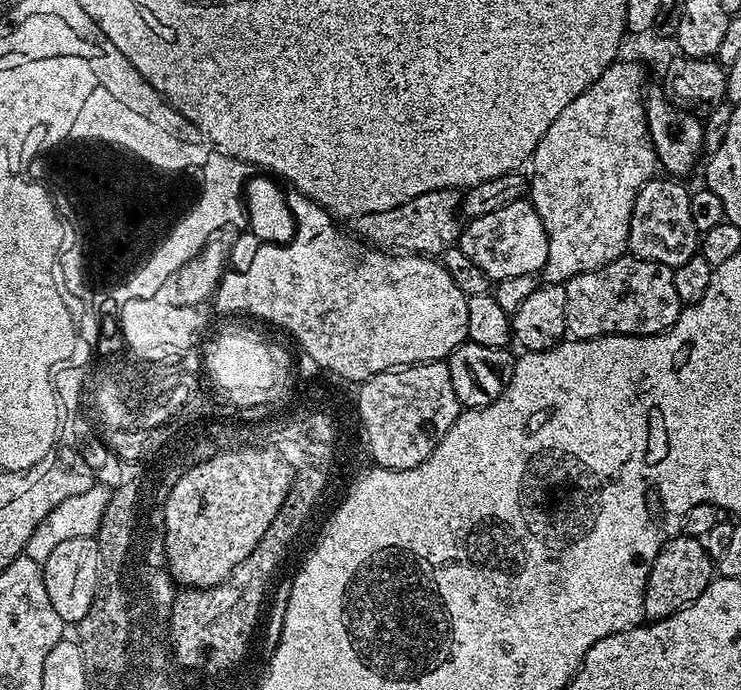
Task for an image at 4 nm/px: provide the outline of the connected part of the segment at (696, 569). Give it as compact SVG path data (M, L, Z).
M676 534L660 549L646 582L644 616L649 621L665 620L678 610L690 606L714 578L714 561L695 536Z

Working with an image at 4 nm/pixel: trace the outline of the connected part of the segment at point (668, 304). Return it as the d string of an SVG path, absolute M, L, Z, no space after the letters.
M633 254L575 275L565 283L566 332L577 340L606 335L651 336L678 324L682 305L674 290L674 270Z

